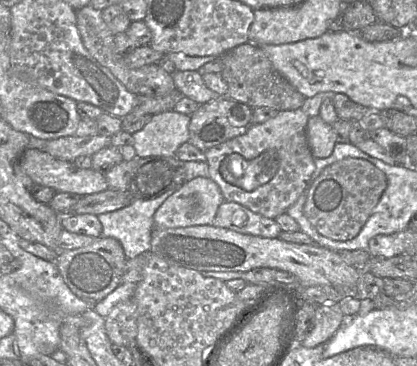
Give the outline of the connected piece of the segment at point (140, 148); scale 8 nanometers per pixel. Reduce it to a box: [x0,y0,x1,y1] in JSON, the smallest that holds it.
[132,110,190,156]

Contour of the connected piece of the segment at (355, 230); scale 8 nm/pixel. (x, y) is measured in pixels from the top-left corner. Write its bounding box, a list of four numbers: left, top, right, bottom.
[303,158,387,241]

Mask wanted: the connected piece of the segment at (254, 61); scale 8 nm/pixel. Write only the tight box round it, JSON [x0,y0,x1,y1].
[221,42,306,111]

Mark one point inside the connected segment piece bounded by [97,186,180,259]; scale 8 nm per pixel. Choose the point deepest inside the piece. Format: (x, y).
(132, 225)

